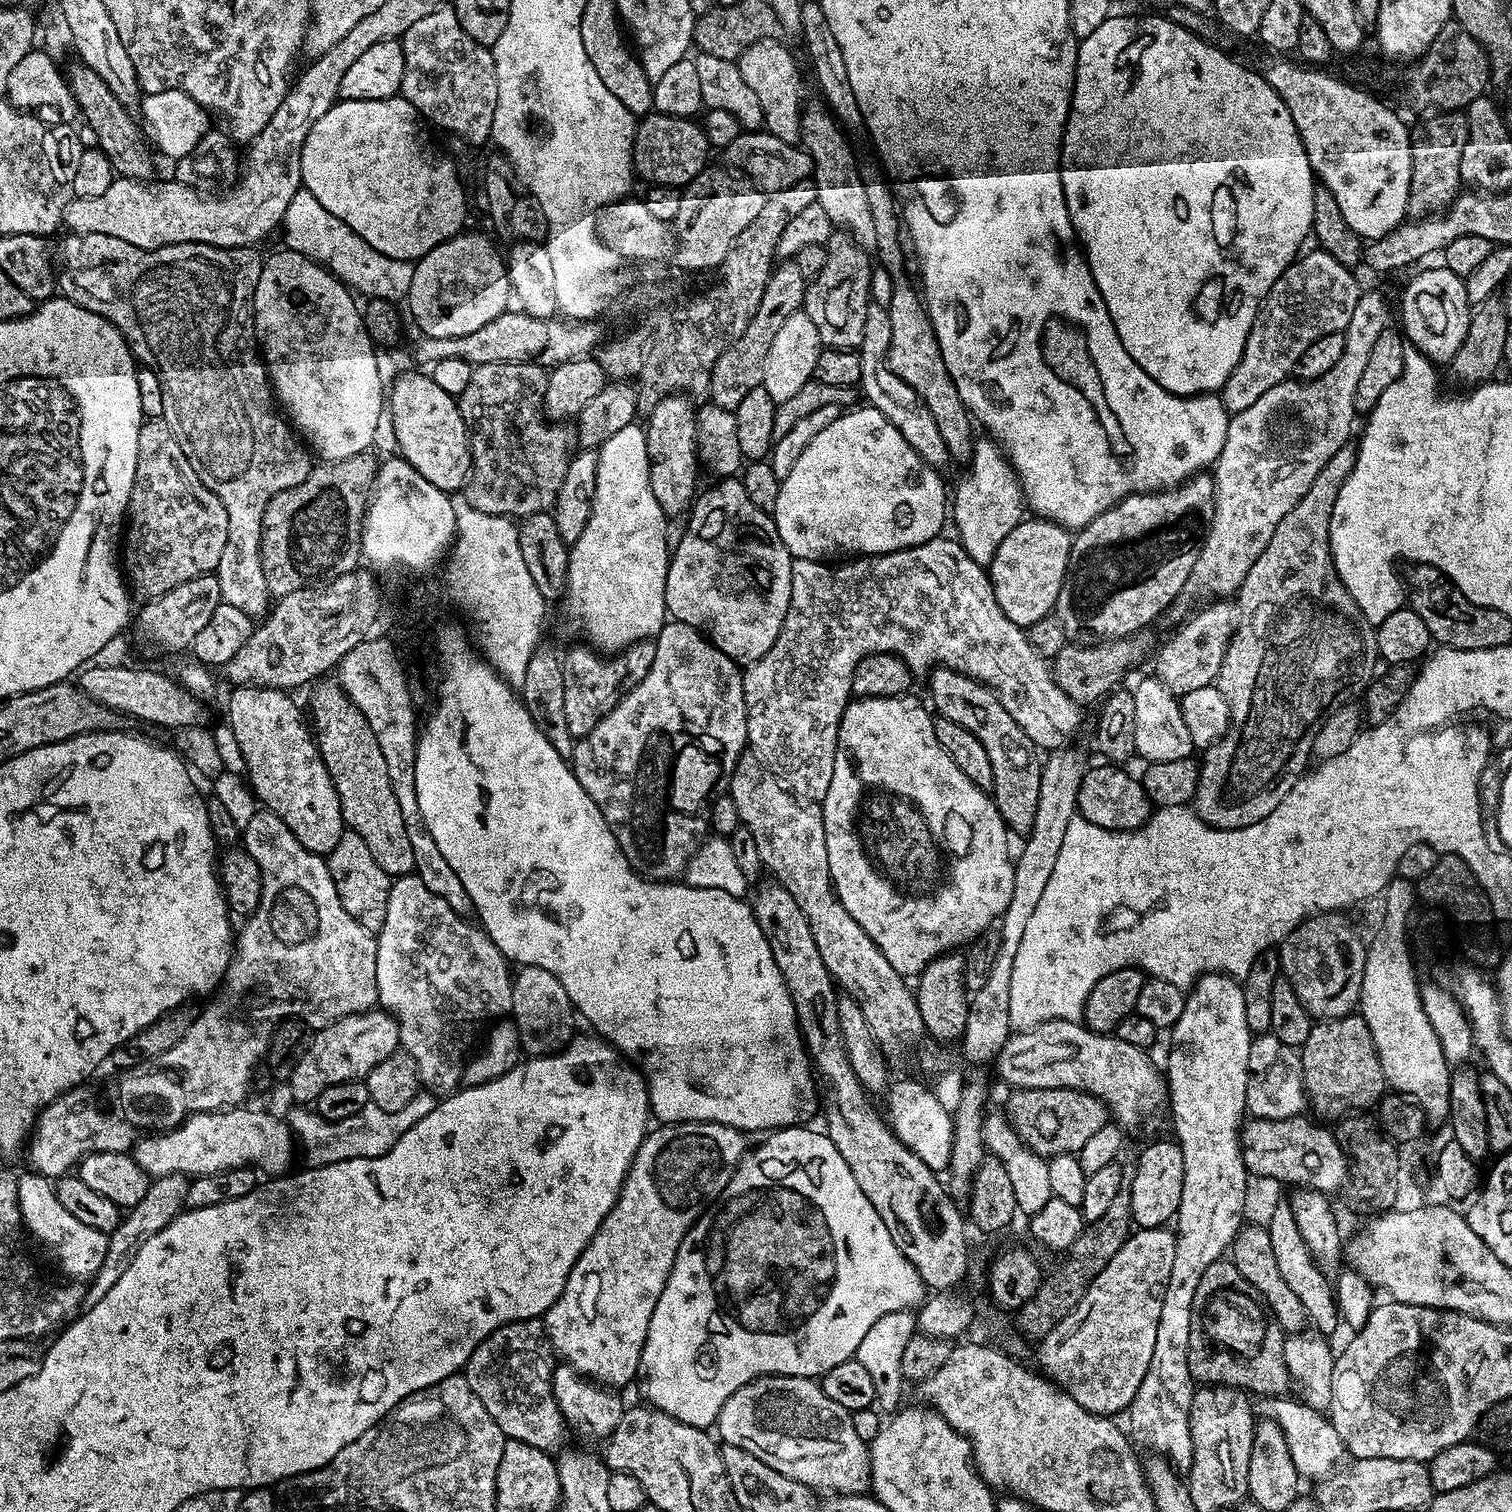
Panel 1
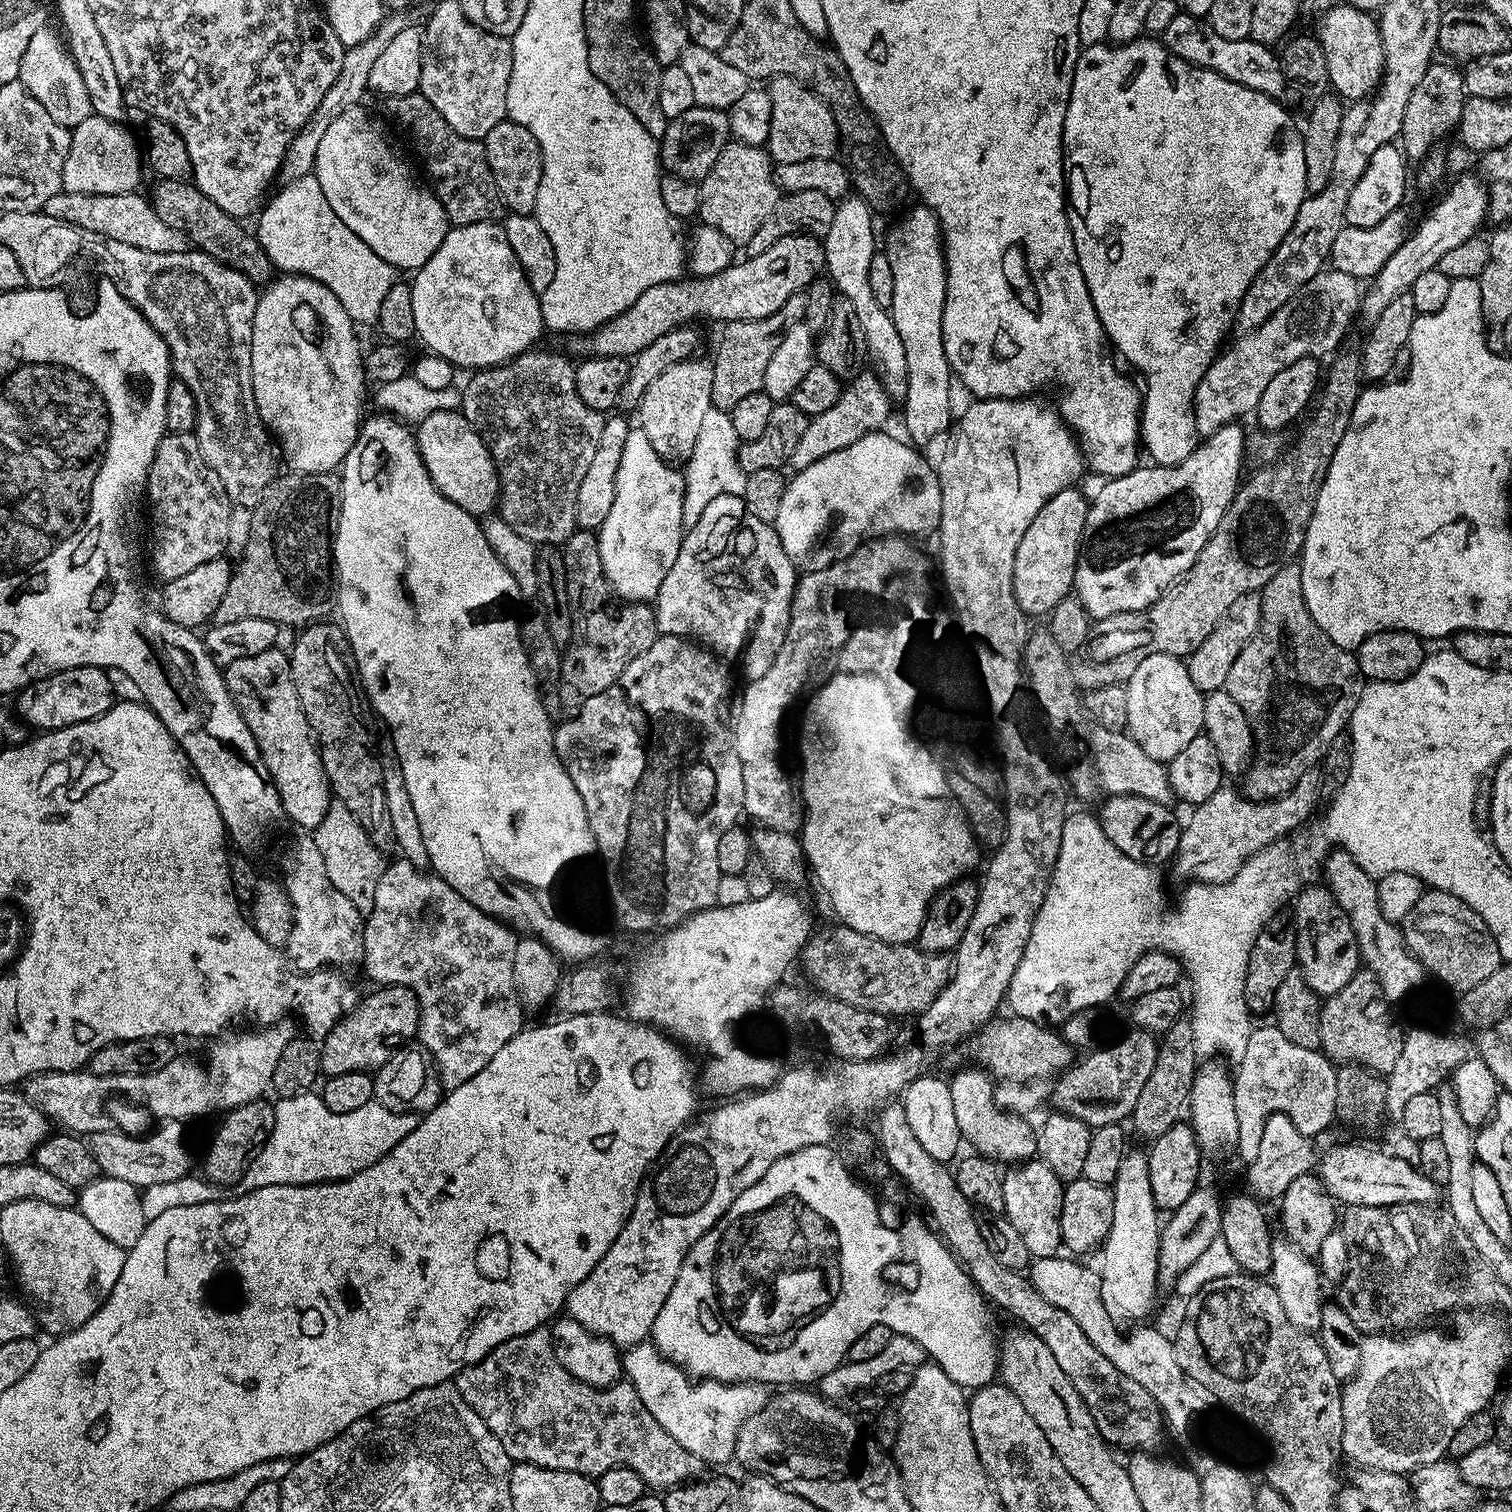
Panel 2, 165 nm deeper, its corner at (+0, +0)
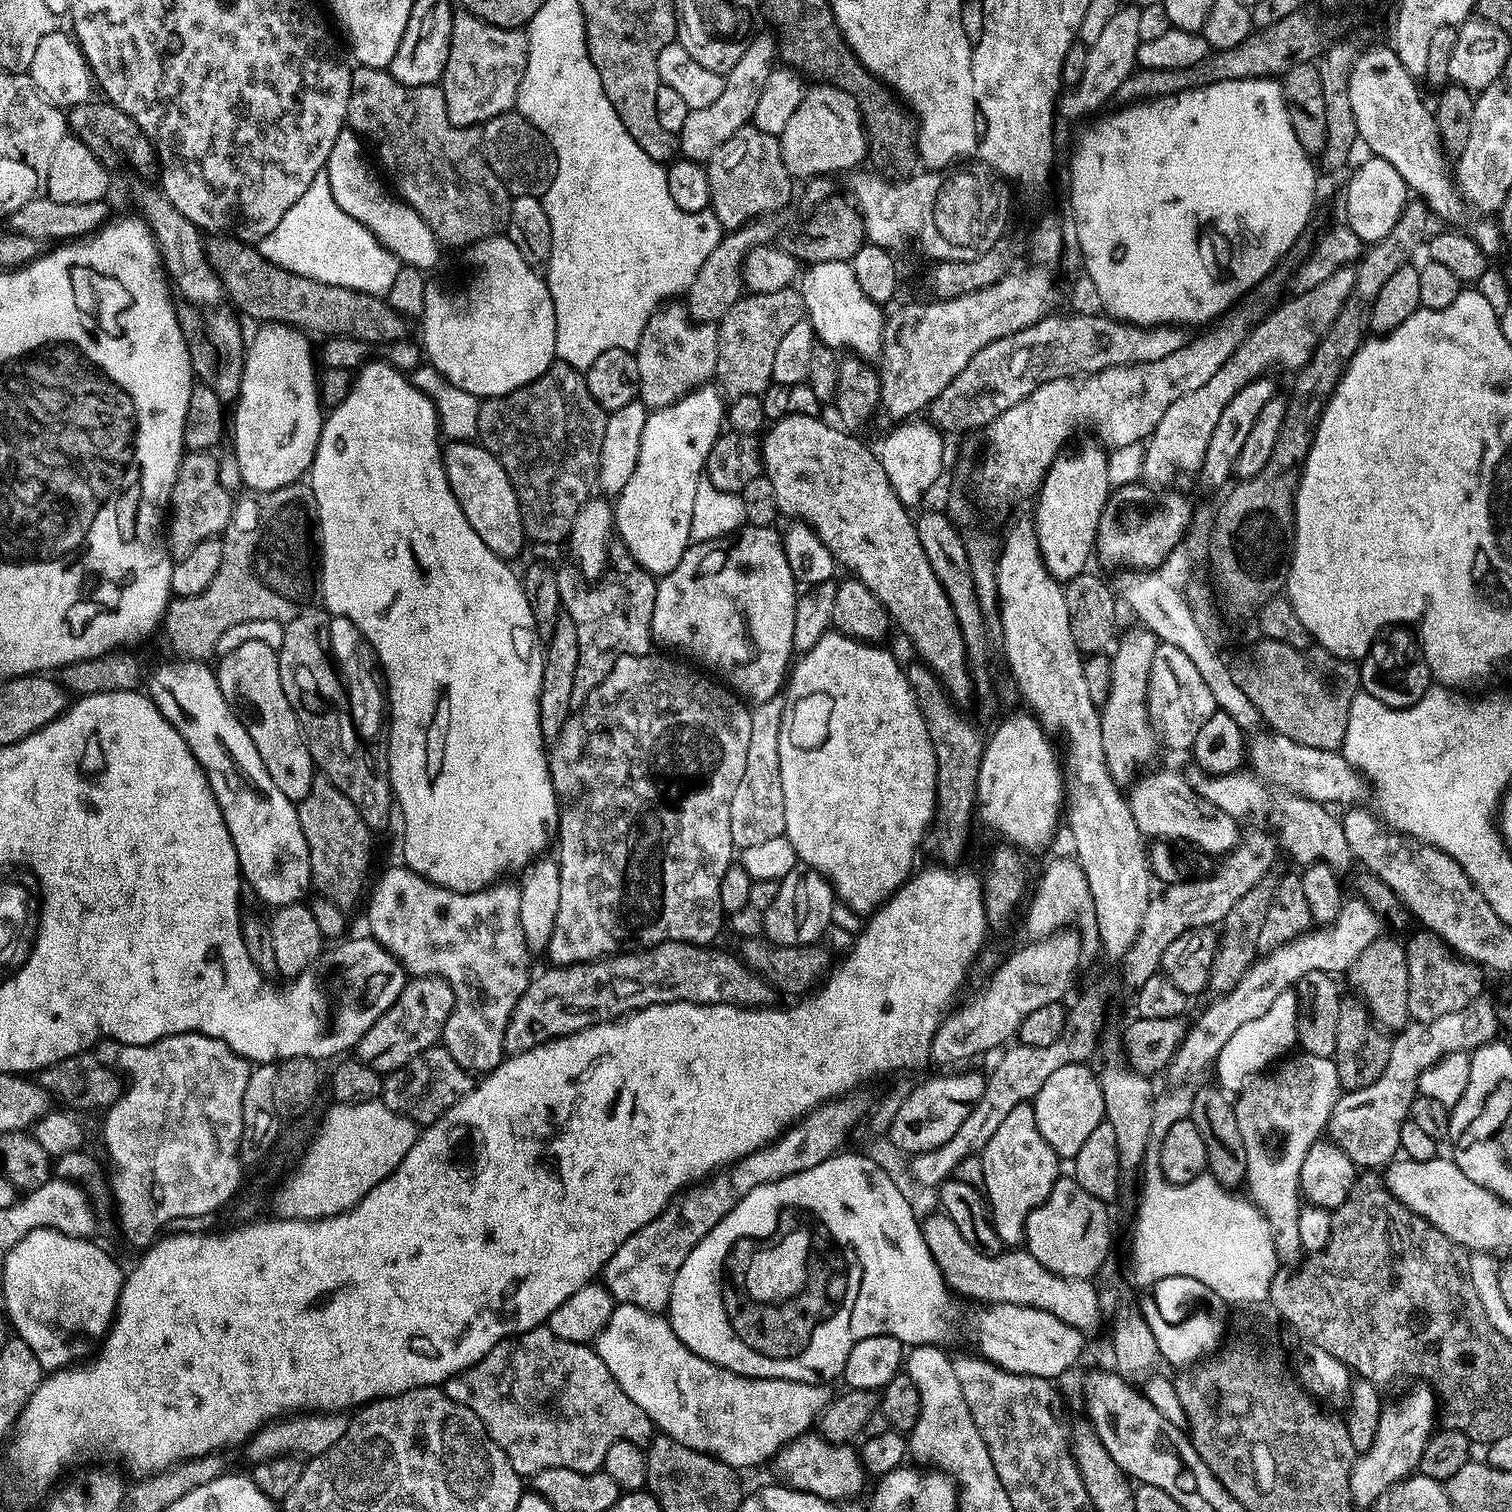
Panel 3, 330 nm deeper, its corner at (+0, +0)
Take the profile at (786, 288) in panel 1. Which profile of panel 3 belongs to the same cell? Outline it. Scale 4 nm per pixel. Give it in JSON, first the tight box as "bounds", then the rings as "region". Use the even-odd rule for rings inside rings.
{"bounds":[715,287,805,397],"region":[[[795,287],[774,290],[773,293],[751,293],[741,295],[730,310],[718,321],[718,362],[716,363],[715,383],[725,397],[760,396],[773,383],[772,371],[774,370],[774,353],[778,350],[778,342],[789,332],[805,315],[804,299],[800,297]]]}

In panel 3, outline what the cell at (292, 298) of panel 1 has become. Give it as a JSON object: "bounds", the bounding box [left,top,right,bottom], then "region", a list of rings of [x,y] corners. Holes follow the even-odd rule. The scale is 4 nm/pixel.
{"bounds":[230,322,326,492],"region":[[[264,322],[259,325],[260,328],[256,332],[256,337],[251,337],[250,343],[247,345],[244,354],[244,365],[242,366],[242,378],[240,379],[240,394],[234,401],[234,407],[236,407],[236,413],[231,413],[230,416],[230,440],[232,436],[232,448],[234,453],[234,459],[238,470],[240,471],[240,479],[245,489],[252,492],[269,492],[270,490],[278,490],[282,486],[287,484],[295,484],[301,479],[300,476],[309,471],[312,467],[312,459],[316,453],[316,447],[320,441],[320,432],[324,429],[324,421],[326,419],[325,409],[320,409],[322,405],[322,388],[318,383],[318,372],[316,376],[316,366],[318,367],[317,357],[312,357],[312,344],[307,335],[301,329],[293,328],[290,324],[273,324],[271,322]]]}

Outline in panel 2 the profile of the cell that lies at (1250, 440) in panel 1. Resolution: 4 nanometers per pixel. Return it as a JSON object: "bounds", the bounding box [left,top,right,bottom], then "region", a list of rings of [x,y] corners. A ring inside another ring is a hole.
{"bounds":[1358,175,1488,326],"region":[[[1479,175],[1460,176],[1452,185],[1450,184],[1447,185],[1447,188],[1449,187],[1448,193],[1433,206],[1432,213],[1417,228],[1415,225],[1409,231],[1407,238],[1402,242],[1402,246],[1398,246],[1398,250],[1394,250],[1394,254],[1390,254],[1390,258],[1386,258],[1386,266],[1382,266],[1382,270],[1378,270],[1378,274],[1373,276],[1367,287],[1363,289],[1358,316],[1361,321],[1365,320],[1365,325],[1371,326],[1375,320],[1382,318],[1382,310],[1386,310],[1387,304],[1394,302],[1394,298],[1398,298],[1398,294],[1409,291],[1412,284],[1418,282],[1418,278],[1422,274],[1426,274],[1426,270],[1437,267],[1441,258],[1449,250],[1459,246],[1462,242],[1466,242],[1466,238],[1475,236],[1481,231],[1480,223],[1485,223],[1488,215],[1488,190],[1483,179]]]}

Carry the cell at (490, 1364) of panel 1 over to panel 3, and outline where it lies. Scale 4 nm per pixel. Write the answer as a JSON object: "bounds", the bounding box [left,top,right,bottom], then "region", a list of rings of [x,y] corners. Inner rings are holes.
{"bounds":[442,1326,654,1478],"region":[[[546,1326],[531,1328],[525,1332],[508,1336],[502,1342],[498,1342],[498,1346],[494,1346],[494,1350],[490,1350],[490,1354],[486,1354],[474,1366],[470,1366],[465,1372],[459,1372],[457,1376],[452,1376],[444,1381],[442,1387],[450,1399],[474,1410],[474,1414],[478,1414],[478,1418],[484,1424],[484,1429],[488,1431],[492,1441],[504,1451],[506,1458],[510,1458],[510,1466],[514,1466],[514,1470],[522,1478],[531,1478],[547,1468],[565,1468],[585,1474],[599,1472],[604,1466],[606,1450],[610,1450],[610,1446],[614,1446],[614,1442],[629,1440],[644,1446],[651,1441],[654,1435],[654,1425],[646,1414],[646,1410],[642,1410],[642,1406],[638,1406],[638,1402],[626,1398],[626,1394],[622,1390],[622,1386],[618,1386],[614,1374],[610,1374],[610,1370],[606,1370],[606,1362],[602,1362],[602,1358],[598,1358],[595,1347],[588,1344],[575,1344],[569,1340],[558,1338],[558,1334],[554,1334]]]}

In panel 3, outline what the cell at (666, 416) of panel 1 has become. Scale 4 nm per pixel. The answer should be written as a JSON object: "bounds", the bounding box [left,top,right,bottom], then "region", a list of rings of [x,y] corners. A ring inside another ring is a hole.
{"bounds":[635,302,718,410],"region":[[[665,302],[653,312],[635,350],[641,400],[649,410],[678,402],[693,388],[707,385],[716,375],[718,331],[716,324],[698,324],[680,302]]]}

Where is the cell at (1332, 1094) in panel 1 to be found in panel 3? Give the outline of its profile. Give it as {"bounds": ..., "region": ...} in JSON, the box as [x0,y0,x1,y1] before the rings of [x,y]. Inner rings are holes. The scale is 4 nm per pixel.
{"bounds":[1346,934,1409,1030],"region":[[[1381,934],[1352,963],[1346,979],[1352,983],[1351,991],[1364,1001],[1373,1020],[1385,1030],[1400,1030],[1409,1023],[1408,1015],[1408,971],[1406,970],[1405,945]]]}

